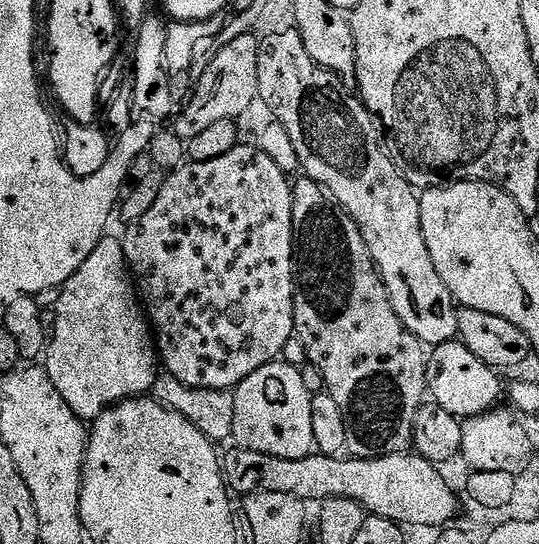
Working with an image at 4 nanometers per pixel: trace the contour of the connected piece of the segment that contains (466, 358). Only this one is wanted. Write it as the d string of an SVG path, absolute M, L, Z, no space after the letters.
M459 340L432 347L425 367L425 381L432 401L462 420L485 414L500 403L497 401L501 398L501 382L497 378L500 378L498 371L480 362Z

